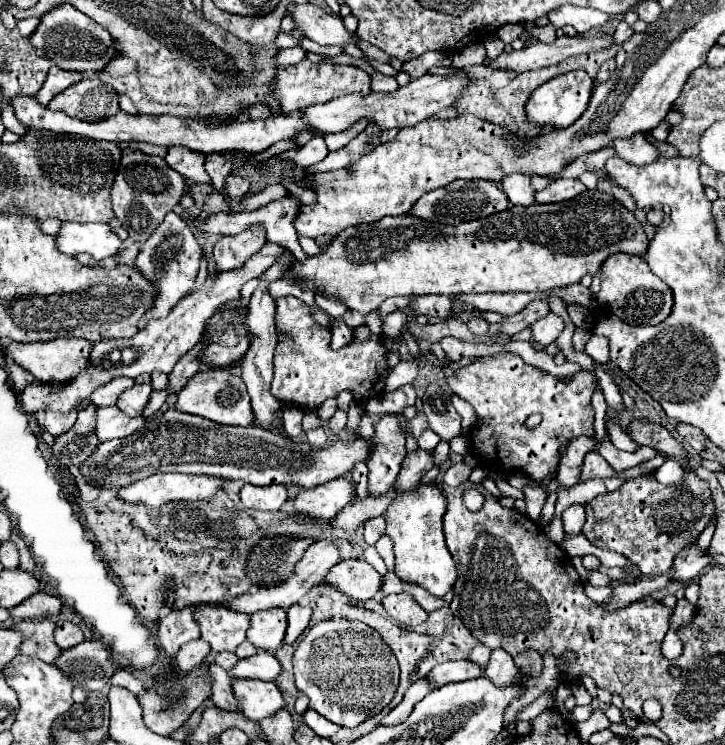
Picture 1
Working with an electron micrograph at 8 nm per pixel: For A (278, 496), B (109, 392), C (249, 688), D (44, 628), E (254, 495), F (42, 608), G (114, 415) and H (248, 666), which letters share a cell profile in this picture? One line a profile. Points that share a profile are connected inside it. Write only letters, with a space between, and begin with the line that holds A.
A E
B
C
D
F
G
H

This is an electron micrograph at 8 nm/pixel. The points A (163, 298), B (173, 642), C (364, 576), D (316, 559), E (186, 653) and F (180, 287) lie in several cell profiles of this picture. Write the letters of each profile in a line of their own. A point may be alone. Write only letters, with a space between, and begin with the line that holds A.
A F
B
C
D
E

